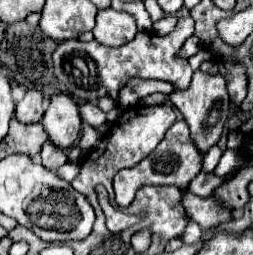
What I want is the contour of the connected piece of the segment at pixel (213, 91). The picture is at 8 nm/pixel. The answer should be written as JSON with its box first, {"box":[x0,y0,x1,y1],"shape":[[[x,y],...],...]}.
{"box":[140,71,230,155],"shape":[[[196,71],[192,75],[190,87],[184,91],[172,91],[170,95],[162,95],[162,93],[154,93],[141,99],[140,103],[146,107],[159,105],[162,103],[172,103],[176,105],[176,109],[182,113],[184,121],[190,127],[190,137],[196,145],[196,149],[204,155],[208,153],[208,149],[218,143],[222,131],[224,131],[224,123],[228,119],[230,113],[230,97],[226,91],[226,79],[222,75],[208,75],[202,71]]]}

